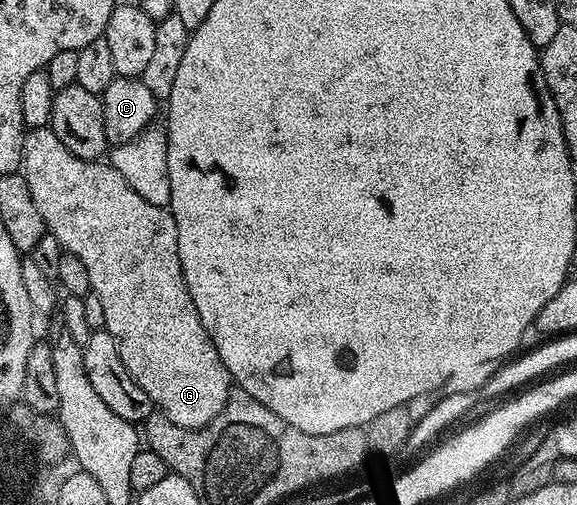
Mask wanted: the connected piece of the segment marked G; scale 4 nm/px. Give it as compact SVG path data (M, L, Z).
M48 127L31 129L26 132L20 172L27 179L27 188L31 190L31 199L35 199L35 207L39 207L39 215L43 215L43 223L47 232L55 235L55 239L59 239L64 252L75 255L75 259L79 259L79 263L83 263L83 267L87 267L90 290L95 295L99 295L99 304L103 306L104 332L109 333L115 339L115 343L119 347L119 359L123 359L123 367L127 367L131 379L135 383L139 383L139 387L143 387L149 400L160 412L164 413L166 419L171 423L184 429L202 429L203 426L209 425L211 419L215 419L215 415L219 415L219 411L223 411L223 407L227 403L231 392L231 378L227 367L223 367L223 359L219 359L219 351L215 351L215 347L199 319L199 311L195 311L191 291L187 291L187 283L183 279L183 267L179 263L179 235L172 213L164 205L147 203L147 199L143 199L143 195L139 195L139 191L135 191L131 187L131 183L127 183L127 179L123 179L123 175L119 175L119 171L115 171L113 164L106 163L101 159L88 161L79 159L79 155L71 155L71 151L67 151L67 147L63 147L63 143L59 143L53 130Z

